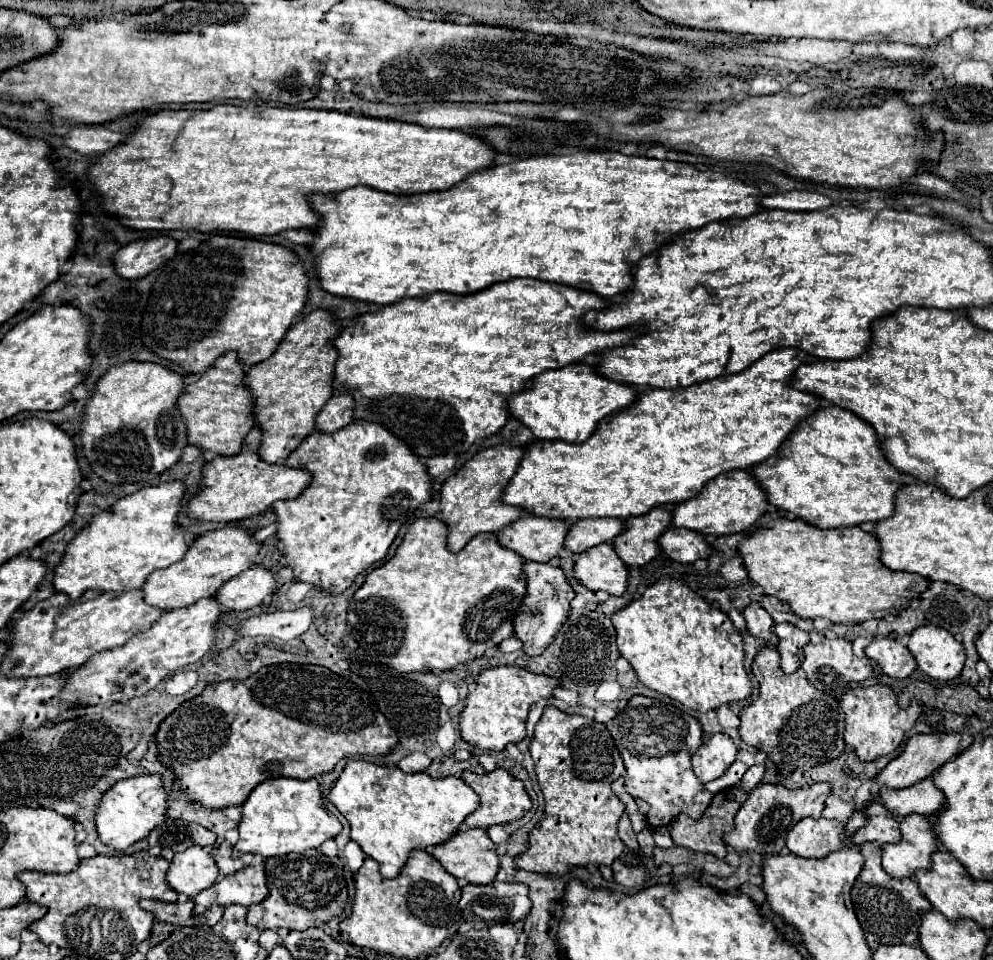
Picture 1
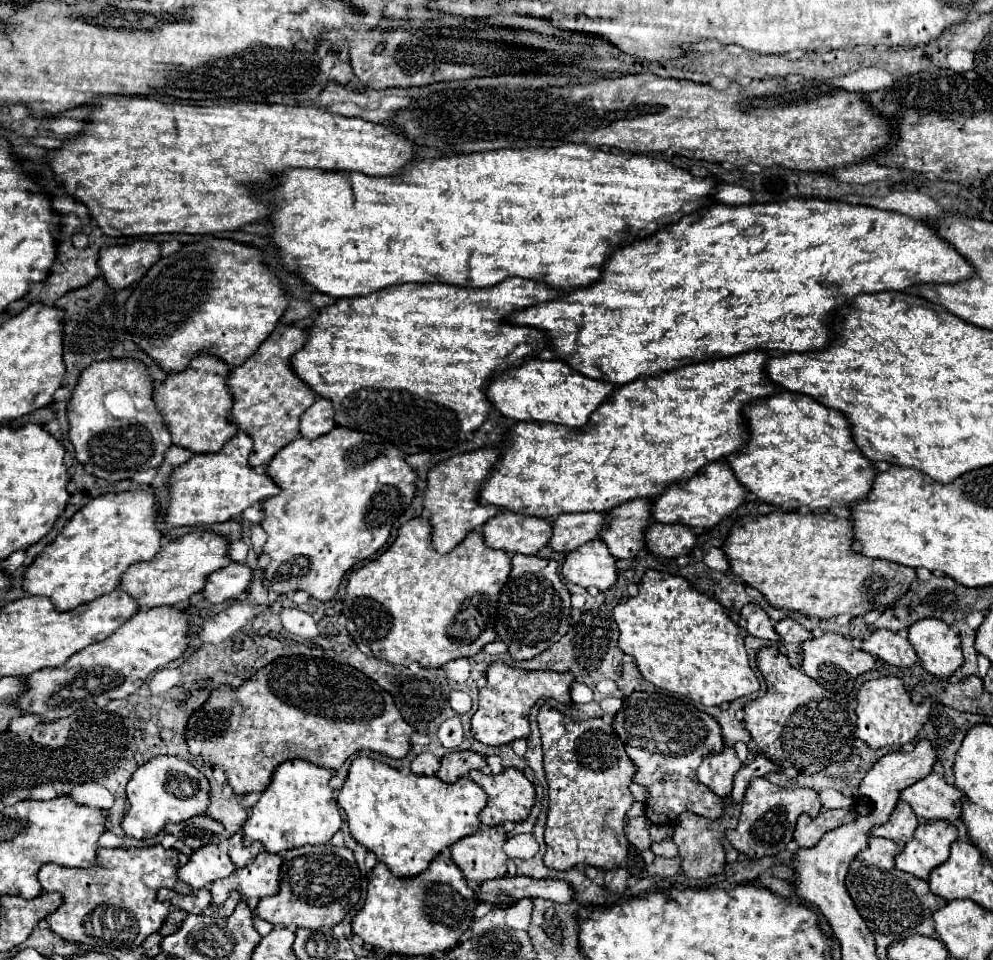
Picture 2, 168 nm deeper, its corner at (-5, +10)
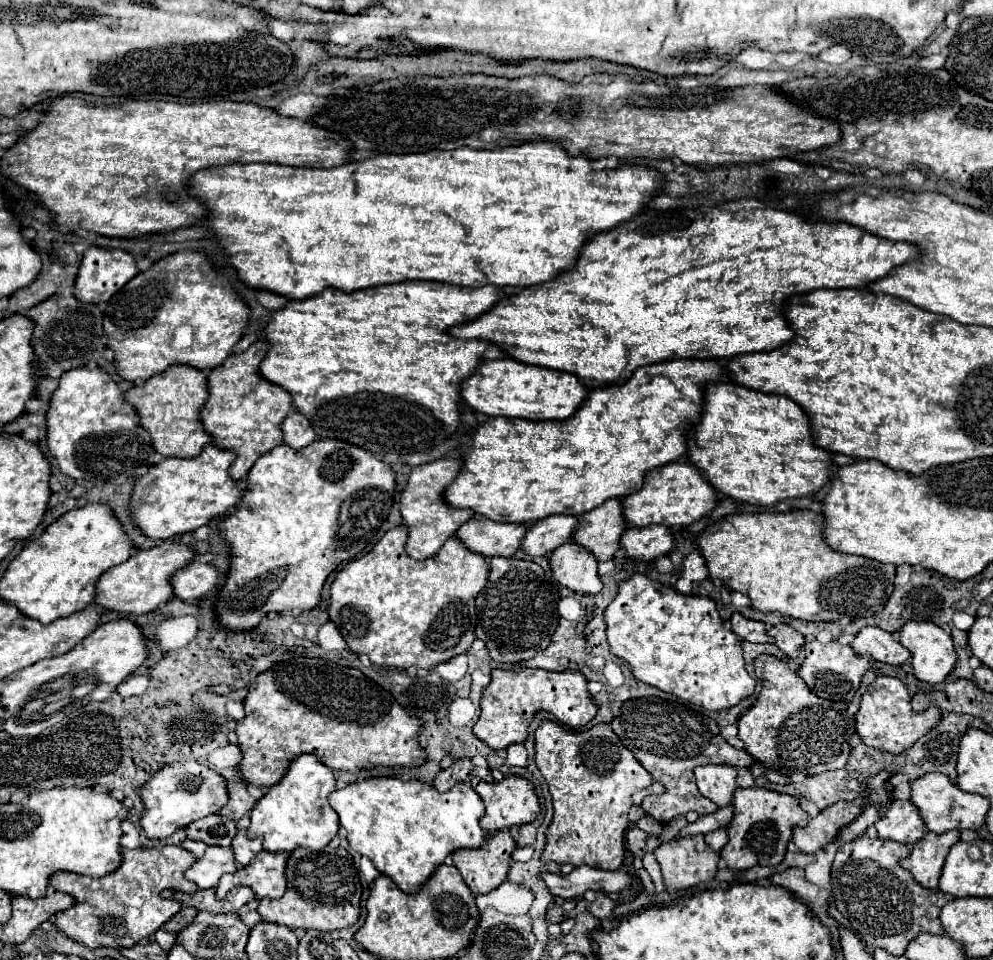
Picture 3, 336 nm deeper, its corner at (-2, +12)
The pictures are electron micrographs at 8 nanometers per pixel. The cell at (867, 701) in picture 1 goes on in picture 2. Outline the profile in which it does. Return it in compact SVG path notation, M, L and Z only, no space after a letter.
M879 677L863 683L857 693L857 737L863 739L871 749L881 749L889 745L905 745L913 741L919 729L931 717L931 701L915 705L905 691L901 679L897 677Z

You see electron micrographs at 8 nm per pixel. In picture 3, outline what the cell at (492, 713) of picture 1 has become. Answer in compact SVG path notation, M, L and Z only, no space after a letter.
M492 669L490 685L482 693L480 717L474 723L474 735L492 749L506 749L510 743L522 743L536 711L550 711L570 727L582 727L596 715L596 703L586 691L586 677L578 671L552 673L544 669Z

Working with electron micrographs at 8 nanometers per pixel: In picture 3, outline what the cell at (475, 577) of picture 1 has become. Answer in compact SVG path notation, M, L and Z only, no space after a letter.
M404 525L400 527L394 527L390 531L386 531L386 535L372 547L372 551L368 551L366 555L362 555L360 559L356 561L350 561L342 571L338 571L332 587L330 587L330 621L336 623L338 631L344 635L348 647L360 655L360 653L366 653L370 657L370 661L378 667L396 667L396 669L408 669L408 667L416 667L416 669L432 669L436 667L438 663L444 663L460 653L466 653L468 647L474 643L476 635L474 635L474 629L476 629L476 597L478 593L484 589L484 583L488 583L488 559L480 553L472 553L468 551L468 547L464 547L464 543L458 539L458 537L452 537L444 543L444 549L440 549L434 557L428 557L428 559L412 559L410 555L406 555L406 541L408 541L408 529Z

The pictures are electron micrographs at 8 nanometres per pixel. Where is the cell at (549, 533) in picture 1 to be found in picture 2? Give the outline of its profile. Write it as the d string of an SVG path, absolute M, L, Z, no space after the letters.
M501 511L483 525L481 535L491 549L535 555L551 539L551 525L545 519Z

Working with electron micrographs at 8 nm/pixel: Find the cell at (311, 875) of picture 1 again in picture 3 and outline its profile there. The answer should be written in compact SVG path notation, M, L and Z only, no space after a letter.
M324 847L322 851L310 851L310 849L292 851L286 863L286 881L288 889L280 899L268 899L268 897L260 899L258 913L262 915L262 921L280 923L290 929L318 929L318 931L344 929L358 921L362 885L352 855L346 849Z

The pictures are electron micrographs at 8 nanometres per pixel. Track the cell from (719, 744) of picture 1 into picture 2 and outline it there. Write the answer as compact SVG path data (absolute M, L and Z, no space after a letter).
M725 747L721 753L709 755L697 769L697 779L709 787L715 795L727 797L733 789L733 775L741 769L741 761L731 747Z

